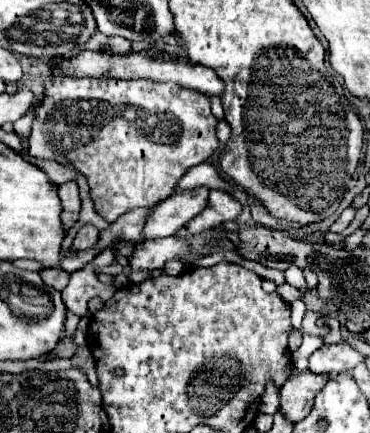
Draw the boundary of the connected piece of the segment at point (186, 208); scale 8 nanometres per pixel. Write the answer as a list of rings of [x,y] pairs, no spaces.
[[[201,186],[191,192],[181,192],[175,196],[169,196],[161,204],[157,204],[143,228],[143,238],[161,238],[177,234],[179,228],[183,228],[193,216],[197,216],[209,200],[209,188]]]

